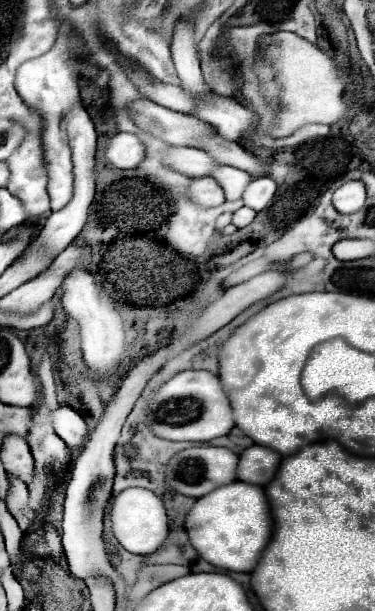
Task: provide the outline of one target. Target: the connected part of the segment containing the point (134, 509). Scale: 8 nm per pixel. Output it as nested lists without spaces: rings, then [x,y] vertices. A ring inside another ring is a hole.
[[[126,488],[118,496],[114,496],[110,522],[116,540],[124,546],[124,550],[132,554],[142,554],[142,556],[152,554],[162,546],[162,542],[168,536],[168,516],[164,502],[146,488]]]

